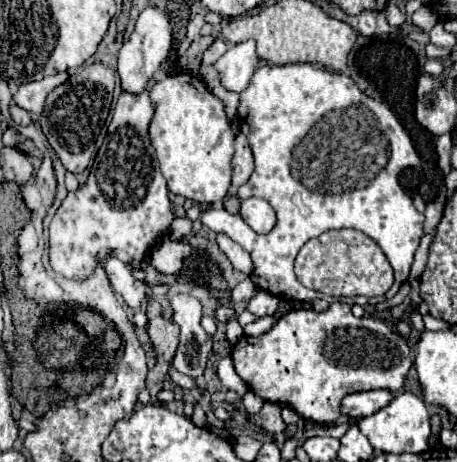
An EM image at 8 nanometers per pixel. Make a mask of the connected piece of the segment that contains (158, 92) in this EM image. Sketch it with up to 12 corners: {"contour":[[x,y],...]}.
{"contour":[[188,72],[150,90],[168,190],[224,200],[234,132]]}

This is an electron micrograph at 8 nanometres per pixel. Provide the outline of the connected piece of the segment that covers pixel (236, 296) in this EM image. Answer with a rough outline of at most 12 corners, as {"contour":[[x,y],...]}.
{"contour":[[252,280],[244,282],[232,290],[230,300],[250,300],[258,288]]}

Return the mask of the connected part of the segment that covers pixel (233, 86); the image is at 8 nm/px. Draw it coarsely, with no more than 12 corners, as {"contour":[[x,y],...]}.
{"contour":[[256,42],[232,44],[214,66],[226,90],[242,92],[260,66]]}

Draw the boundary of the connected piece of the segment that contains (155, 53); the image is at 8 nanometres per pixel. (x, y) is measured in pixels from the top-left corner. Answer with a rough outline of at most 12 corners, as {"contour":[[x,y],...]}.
{"contour":[[166,12],[138,16],[118,54],[122,90],[144,92],[172,44]]}

